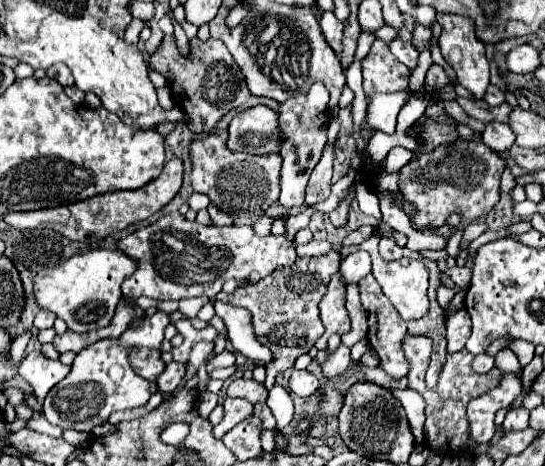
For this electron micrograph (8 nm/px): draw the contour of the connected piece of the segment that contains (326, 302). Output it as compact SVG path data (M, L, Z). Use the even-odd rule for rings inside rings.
M341 272L331 278L327 294L319 302L319 310L325 331L314 346L324 351L324 344L331 334L345 334L351 330L351 320L345 310L345 282L341 280Z

